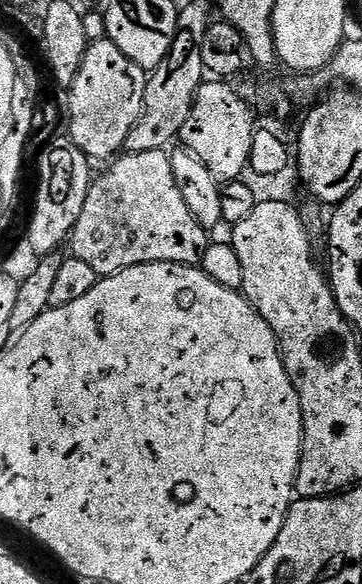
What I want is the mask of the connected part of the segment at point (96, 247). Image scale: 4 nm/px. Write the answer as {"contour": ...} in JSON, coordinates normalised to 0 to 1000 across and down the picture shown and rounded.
{"contour":[[[450,255],[345,260],[301,283],[243,322],[227,368],[199,392],[196,438],[260,457],[268,476],[309,474],[403,450],[550,455],[580,418],[580,399],[525,368],[525,354],[514,354],[514,341],[481,313],[472,267]]]}

